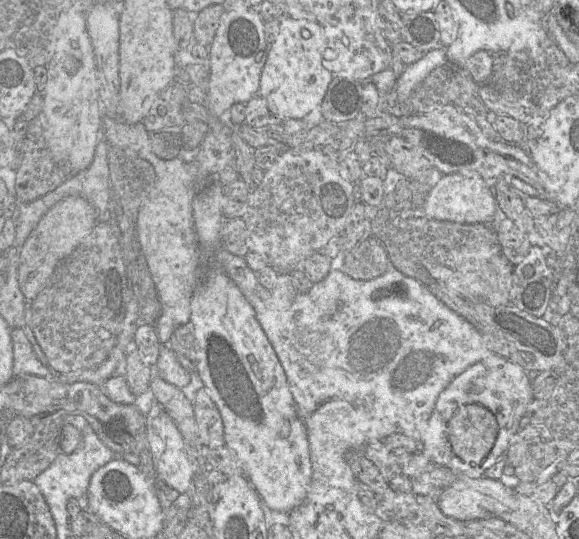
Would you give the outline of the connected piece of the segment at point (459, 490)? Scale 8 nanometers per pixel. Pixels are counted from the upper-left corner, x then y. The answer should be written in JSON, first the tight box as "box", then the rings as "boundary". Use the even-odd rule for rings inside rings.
{"box":[436,484,493,522],"boundary":[[[460,484],[448,486],[436,497],[437,505],[445,516],[463,522],[493,516],[479,504],[479,500],[479,492]]]}

